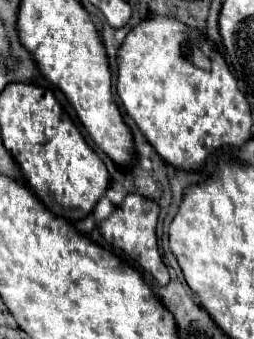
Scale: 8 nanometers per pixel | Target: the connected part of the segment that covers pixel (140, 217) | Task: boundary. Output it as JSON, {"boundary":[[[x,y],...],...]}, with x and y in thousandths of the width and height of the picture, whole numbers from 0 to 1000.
{"boundary":[[[524,569],[524,575],[500,575],[484,587],[484,599],[445,617],[437,640],[413,646],[390,664],[390,676],[398,676],[398,693],[413,699],[421,717],[476,735],[516,770],[547,776],[571,799],[587,799],[618,823],[626,841],[657,841],[665,835],[665,799],[657,799],[650,776],[634,770],[626,735],[618,735],[618,699],[610,699],[618,640],[626,640],[626,605],[602,587],[579,587],[563,575]]]}

